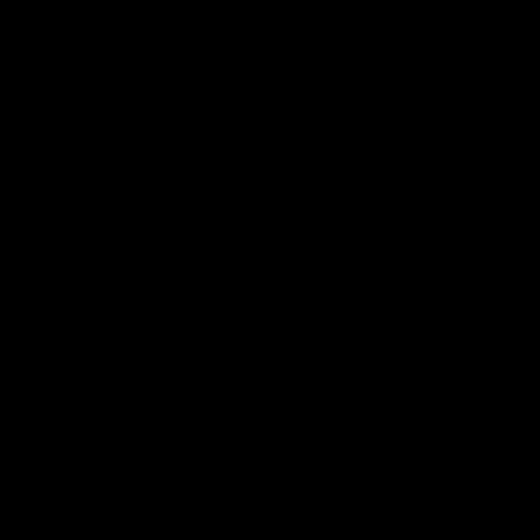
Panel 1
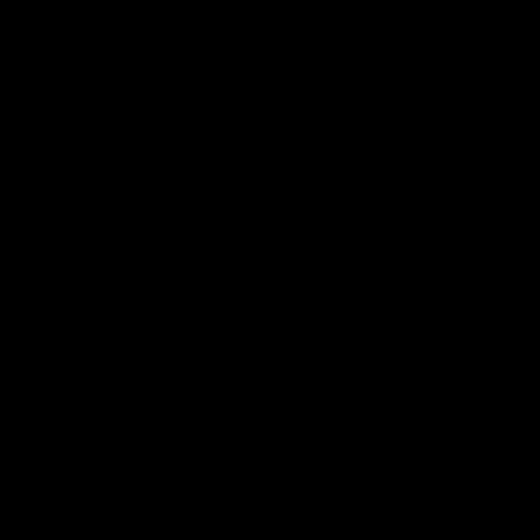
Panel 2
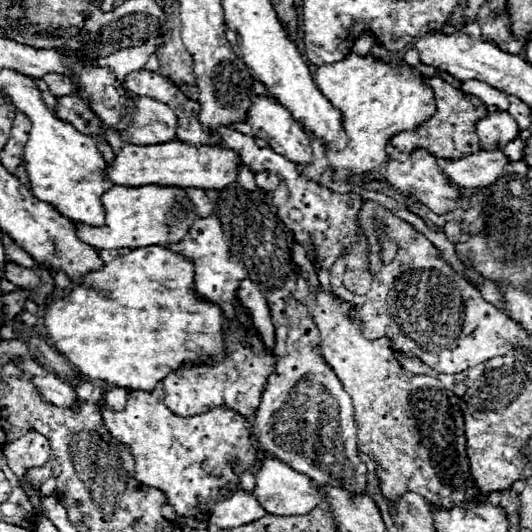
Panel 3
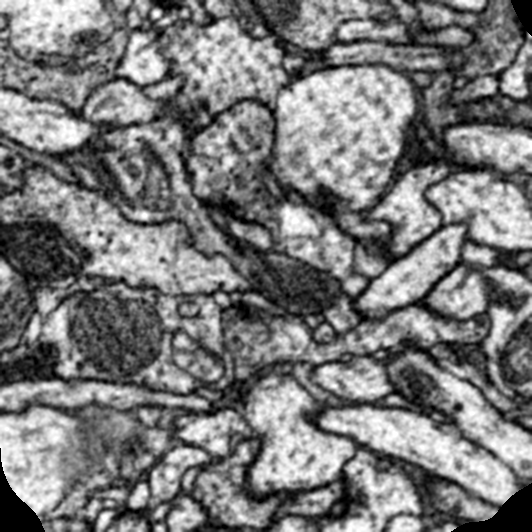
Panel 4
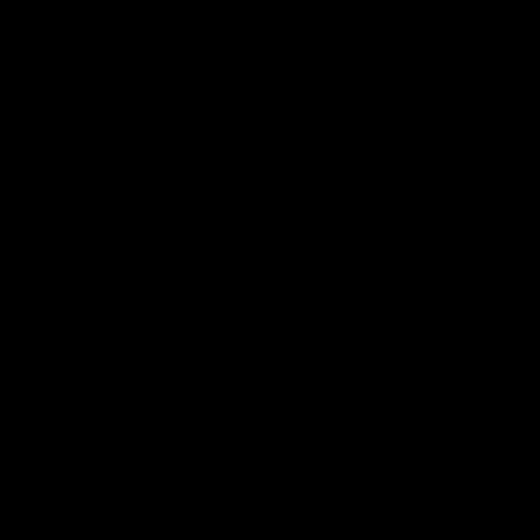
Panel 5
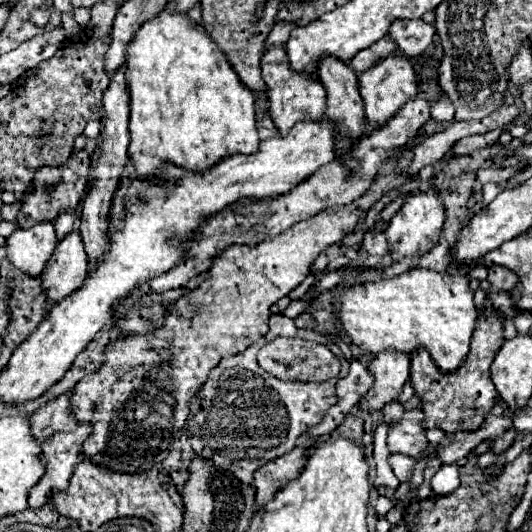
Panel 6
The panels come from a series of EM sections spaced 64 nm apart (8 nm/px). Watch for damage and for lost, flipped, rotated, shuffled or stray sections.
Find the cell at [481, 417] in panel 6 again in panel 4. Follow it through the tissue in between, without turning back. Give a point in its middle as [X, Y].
[218, 489]

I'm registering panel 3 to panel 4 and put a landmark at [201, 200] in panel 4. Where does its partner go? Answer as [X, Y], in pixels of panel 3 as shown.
[274, 358]

